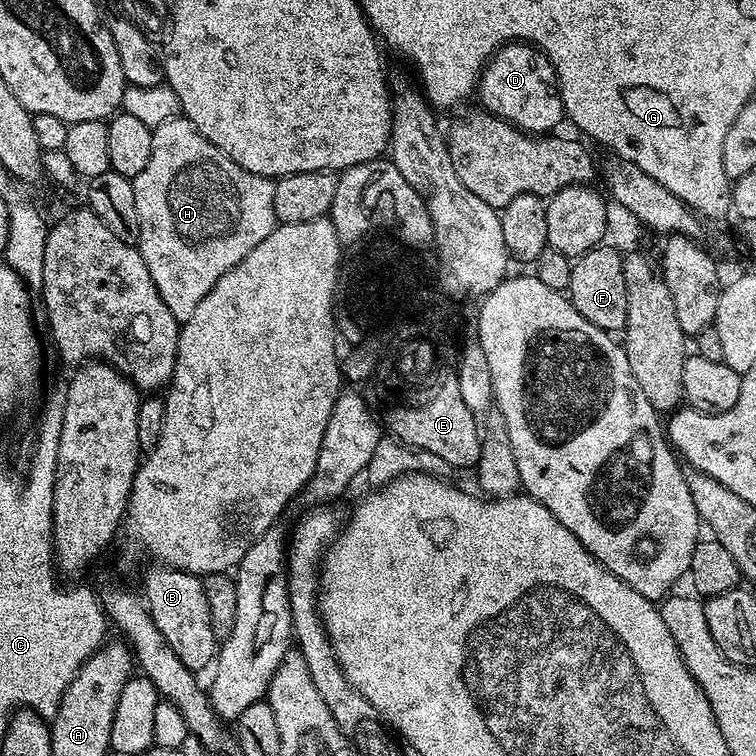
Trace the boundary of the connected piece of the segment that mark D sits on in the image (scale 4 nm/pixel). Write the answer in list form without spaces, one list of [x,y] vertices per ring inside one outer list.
[[[513,42],[505,44],[503,48],[493,52],[478,81],[478,97],[482,103],[483,111],[490,112],[499,120],[507,120],[513,128],[529,134],[548,134],[551,128],[556,128],[560,120],[565,119],[564,103],[556,83],[556,71],[548,57],[534,44],[527,42]]]

